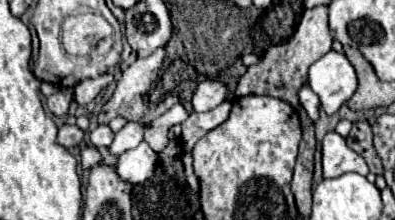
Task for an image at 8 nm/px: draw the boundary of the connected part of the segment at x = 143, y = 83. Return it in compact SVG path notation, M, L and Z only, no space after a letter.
M157 49L153 55L137 59L123 71L113 97L103 105L99 113L99 123L109 123L113 117L119 115L125 117L127 121L139 121L141 125L153 121L143 119L143 115L149 113L149 109L143 105L143 95L157 81L159 69L163 67L163 57L165 49Z

